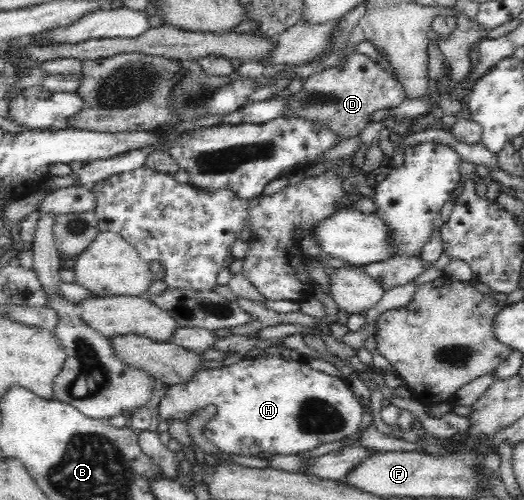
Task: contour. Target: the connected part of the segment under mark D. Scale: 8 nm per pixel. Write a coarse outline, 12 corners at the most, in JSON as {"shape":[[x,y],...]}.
{"shape":[[353,51],[302,79],[282,117],[355,139],[404,88]]}

